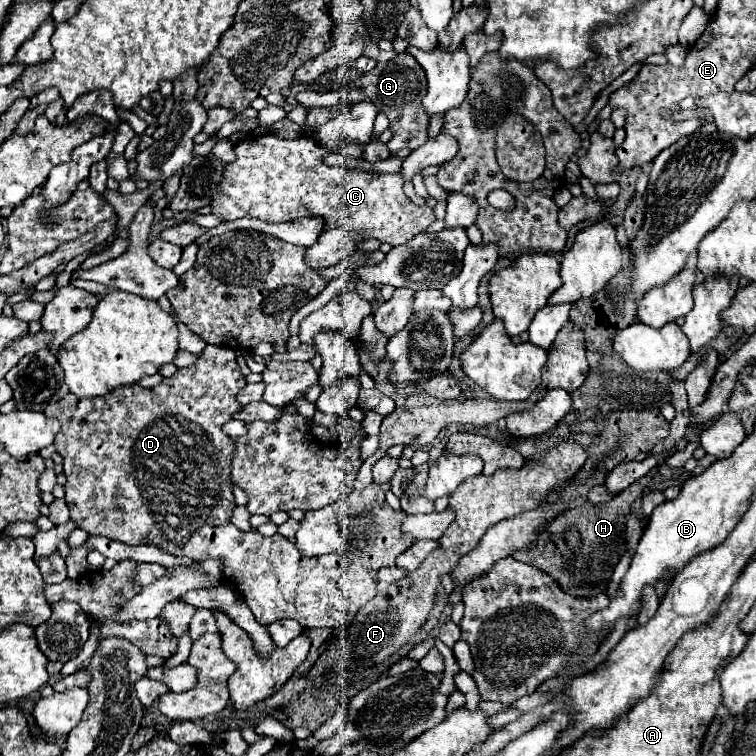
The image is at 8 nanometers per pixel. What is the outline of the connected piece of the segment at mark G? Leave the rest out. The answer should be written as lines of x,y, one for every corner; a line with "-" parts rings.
401,53
401,55
397,55
395,59
391,59
387,63
377,63
377,67
373,71
365,73
363,77
359,77
351,85
343,87
341,93
343,93
343,103
339,103
339,105
323,107
323,109
307,109
305,125
307,127
325,125
327,121
335,119
339,113
351,109
353,103
371,101
371,103
375,103
377,111
385,113
391,121
393,139
387,143
391,155
395,155
397,151
401,151
405,147
413,151
429,139
427,137
429,115
425,115
425,109
421,107
421,99
425,95
425,71
421,71
421,65
409,53

